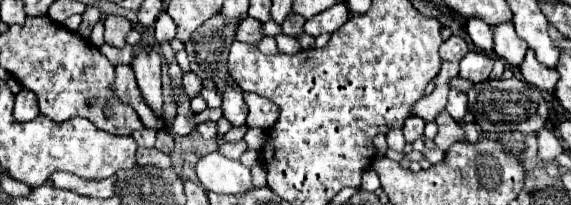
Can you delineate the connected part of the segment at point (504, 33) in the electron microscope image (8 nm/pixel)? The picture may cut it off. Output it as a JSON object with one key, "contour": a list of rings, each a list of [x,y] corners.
{"contour":[[[498,24],[492,28],[494,34],[494,52],[498,58],[508,62],[510,66],[520,66],[524,60],[524,54],[528,50],[528,44],[520,40],[514,32],[512,24]]]}

